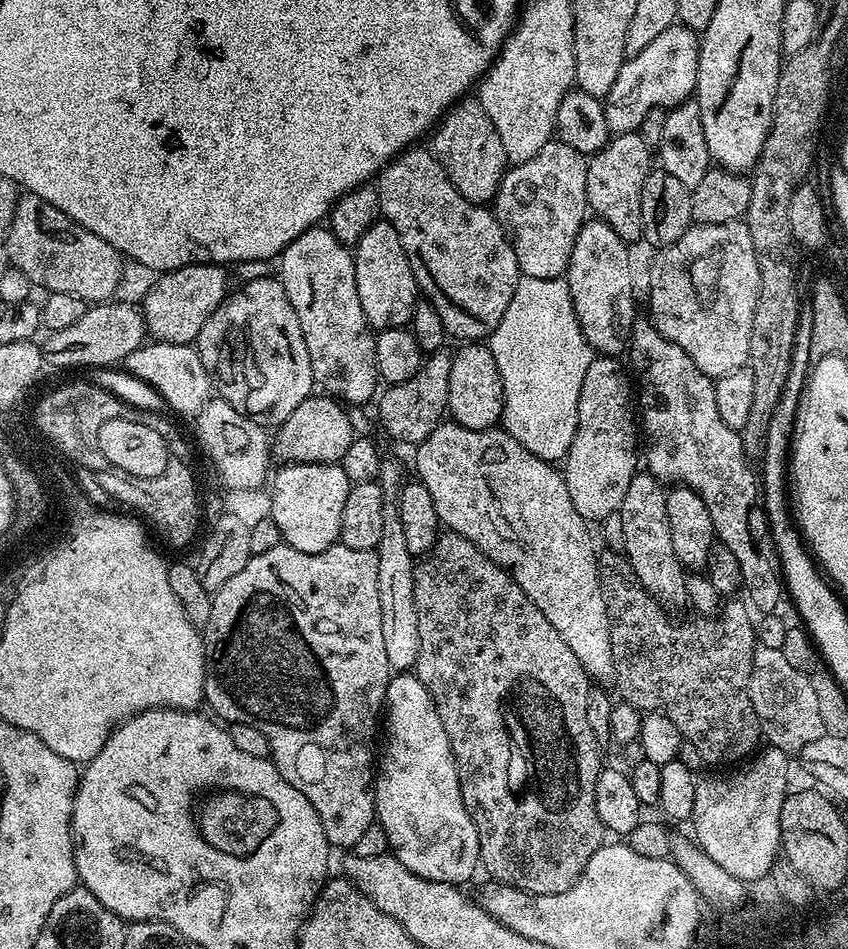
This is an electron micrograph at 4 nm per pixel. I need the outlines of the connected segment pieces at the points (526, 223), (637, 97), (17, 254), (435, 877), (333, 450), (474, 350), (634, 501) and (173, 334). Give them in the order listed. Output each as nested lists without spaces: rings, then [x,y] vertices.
[[[551,140],[534,158],[511,165],[504,173],[492,209],[508,233],[523,277],[559,279],[567,271],[574,242],[588,218],[587,169],[585,153]]]
[[[675,22],[658,34],[650,46],[624,61],[614,86],[602,103],[609,133],[634,132],[644,125],[646,114],[655,108],[669,109],[684,103],[695,93],[700,58],[700,36],[686,25]]]
[[[24,192],[16,201],[14,222],[8,231],[7,263],[26,274],[29,281],[37,289],[44,288],[45,293],[57,292],[58,294],[74,294],[74,298],[87,300],[89,305],[102,304],[113,299],[112,296],[120,288],[120,279],[124,276],[125,257],[120,255],[106,238],[98,238],[98,234],[90,234],[86,226],[78,226],[74,218],[62,214],[58,206],[50,206],[33,192]]]
[[[396,674],[389,679],[384,695],[384,708],[386,720],[388,716],[388,733],[385,736],[383,733],[382,736],[382,751],[379,753],[378,767],[374,772],[374,791],[376,820],[382,826],[382,830],[386,830],[391,855],[396,856],[398,862],[406,866],[406,870],[418,874],[418,878],[464,886],[475,874],[476,868],[478,872],[480,843],[478,830],[470,814],[464,809],[456,769],[456,755],[450,750],[450,738],[446,738],[442,718],[438,718],[426,686],[422,686],[422,682],[414,674]]]
[[[313,394],[307,396],[302,402],[302,406],[298,406],[298,410],[294,410],[294,414],[290,414],[290,418],[286,418],[286,422],[275,429],[275,455],[277,452],[282,458],[281,461],[295,462],[298,464],[337,463],[342,458],[342,454],[346,454],[346,450],[350,447],[350,442],[354,439],[352,420],[344,413],[344,410],[346,410],[345,405],[341,403],[340,400],[333,398],[328,394]]]
[[[468,342],[455,349],[450,366],[447,415],[470,430],[486,430],[501,423],[504,415],[502,378],[498,374],[498,362],[494,362],[494,354],[487,343]]]
[[[647,470],[637,471],[626,489],[618,511],[620,532],[624,535],[622,554],[634,570],[636,582],[669,609],[685,607],[688,595],[684,585],[686,569],[674,554],[674,542],[670,539],[670,518],[666,518],[665,485]]]
[[[188,264],[185,268],[163,273],[157,279],[160,281],[145,294],[142,303],[147,335],[153,341],[191,345],[198,338],[202,326],[206,326],[206,318],[210,318],[210,314],[214,314],[214,310],[218,310],[218,306],[229,295],[228,276],[224,272],[227,271],[219,264]]]

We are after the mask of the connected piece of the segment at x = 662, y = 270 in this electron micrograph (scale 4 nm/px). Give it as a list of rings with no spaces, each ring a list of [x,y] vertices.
[[[740,220],[726,222],[725,224],[693,223],[673,245],[663,249],[657,256],[660,257],[653,262],[652,269],[648,272],[648,300],[652,303],[653,317],[651,316],[651,319],[654,321],[656,329],[670,342],[682,346],[682,350],[686,350],[686,354],[690,354],[694,366],[698,366],[698,370],[702,370],[702,374],[719,378],[730,374],[734,370],[745,367],[748,363],[748,355],[750,354],[750,326],[754,326],[754,310],[756,309],[758,294],[760,293],[758,258],[754,250],[754,242],[750,242],[750,230],[747,223]]]

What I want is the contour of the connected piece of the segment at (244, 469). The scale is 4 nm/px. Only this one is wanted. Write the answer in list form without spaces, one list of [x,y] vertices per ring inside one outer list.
[[[209,398],[200,411],[194,416],[196,421],[196,436],[200,439],[200,444],[204,447],[206,455],[212,459],[214,467],[220,471],[220,476],[225,480],[229,489],[249,488],[263,489],[266,481],[270,476],[270,468],[268,472],[268,452],[270,456],[270,436],[266,431],[263,423],[257,422],[251,416],[243,416],[238,414],[238,410],[234,410],[234,406],[230,406],[230,402],[219,398]]]

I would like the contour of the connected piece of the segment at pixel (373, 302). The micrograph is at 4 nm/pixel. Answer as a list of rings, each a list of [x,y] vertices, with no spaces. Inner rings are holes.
[[[383,218],[375,220],[354,245],[354,278],[357,279],[358,299],[362,313],[372,330],[403,328],[412,319],[412,311],[418,303],[418,289],[410,258],[398,238],[398,230]]]

